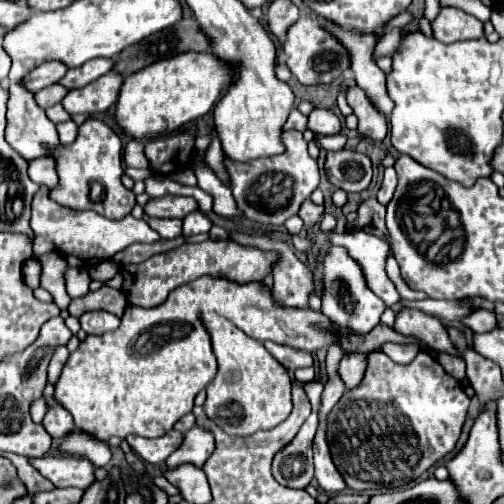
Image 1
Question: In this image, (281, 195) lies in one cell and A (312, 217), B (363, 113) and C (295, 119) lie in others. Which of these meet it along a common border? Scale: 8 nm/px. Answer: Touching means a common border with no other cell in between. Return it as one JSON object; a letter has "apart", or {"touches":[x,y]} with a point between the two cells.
{"A":{"touches":[300,205]},"B":"apart","C":{"touches":[293,128]}}

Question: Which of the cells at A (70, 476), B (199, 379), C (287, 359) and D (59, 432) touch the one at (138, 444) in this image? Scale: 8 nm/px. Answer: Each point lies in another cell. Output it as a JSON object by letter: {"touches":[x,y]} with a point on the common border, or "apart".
{"A":"apart","B":{"touches":[147,436]},"C":"apart","D":"apart"}

